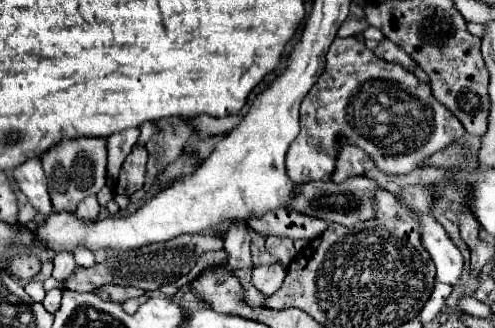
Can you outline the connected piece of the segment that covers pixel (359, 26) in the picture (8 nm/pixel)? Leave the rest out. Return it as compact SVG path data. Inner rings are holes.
M345 19L343 21L343 25L339 27L339 37L349 37L349 35L357 35L357 33L361 33L361 31L365 31L367 29L367 21L361 21L361 19Z

